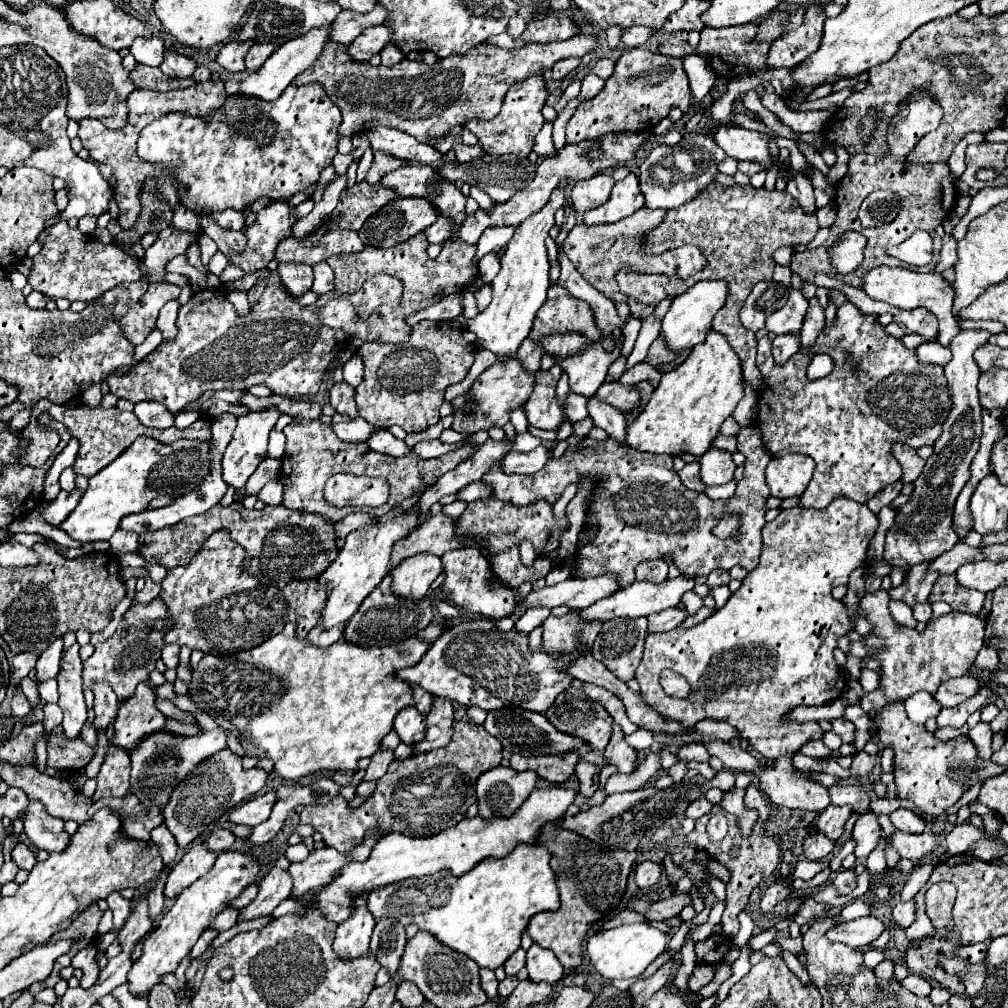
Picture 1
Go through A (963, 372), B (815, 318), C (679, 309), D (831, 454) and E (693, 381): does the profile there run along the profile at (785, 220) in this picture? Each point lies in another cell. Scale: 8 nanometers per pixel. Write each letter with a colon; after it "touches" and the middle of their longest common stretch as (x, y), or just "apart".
A: apart
B: apart
C: touches (725, 296)
D: touches (758, 367)
E: touches (733, 349)

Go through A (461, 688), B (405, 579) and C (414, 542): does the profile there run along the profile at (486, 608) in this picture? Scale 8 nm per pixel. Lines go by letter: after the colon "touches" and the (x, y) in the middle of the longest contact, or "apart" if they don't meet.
A: touches (484, 616)
B: touches (441, 564)
C: touches (452, 549)

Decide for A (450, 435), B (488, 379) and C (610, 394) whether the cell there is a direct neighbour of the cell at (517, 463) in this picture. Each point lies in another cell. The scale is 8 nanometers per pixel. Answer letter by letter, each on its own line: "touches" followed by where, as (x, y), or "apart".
A: apart
B: apart
C: apart

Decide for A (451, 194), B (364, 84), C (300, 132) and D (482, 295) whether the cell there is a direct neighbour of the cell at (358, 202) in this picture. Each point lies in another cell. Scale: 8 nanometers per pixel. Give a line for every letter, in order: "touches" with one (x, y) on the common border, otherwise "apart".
A: touches (389, 189)
B: apart
C: apart
D: apart

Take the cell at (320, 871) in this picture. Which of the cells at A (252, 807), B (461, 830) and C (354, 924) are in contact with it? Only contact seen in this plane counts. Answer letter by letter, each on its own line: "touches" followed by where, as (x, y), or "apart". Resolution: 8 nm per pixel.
A: apart
B: touches (344, 865)
C: apart

